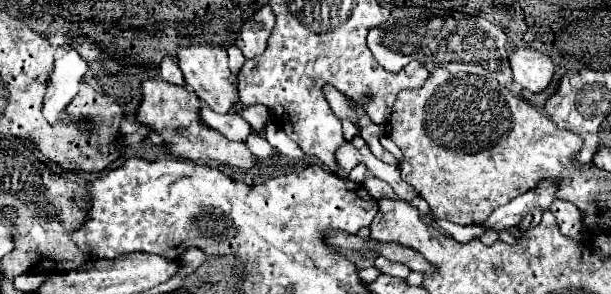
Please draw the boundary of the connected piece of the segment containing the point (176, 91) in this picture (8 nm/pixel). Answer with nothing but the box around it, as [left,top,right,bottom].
[137,79,255,169]

